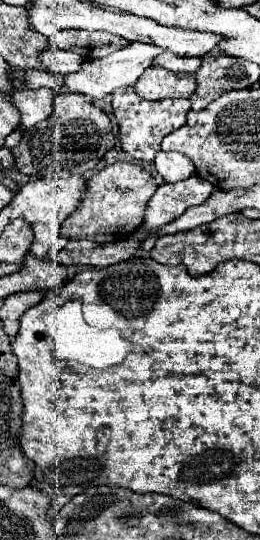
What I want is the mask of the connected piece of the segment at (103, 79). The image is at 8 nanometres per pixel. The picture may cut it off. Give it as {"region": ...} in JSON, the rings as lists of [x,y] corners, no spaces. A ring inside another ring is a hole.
{"region":[[[129,43],[127,47],[107,55],[103,59],[87,59],[83,63],[81,71],[65,75],[65,85],[61,89],[81,93],[89,99],[103,99],[103,97],[111,95],[115,89],[135,85],[135,81],[139,81],[141,73],[153,65],[153,61],[155,61],[155,57],[159,57],[159,53],[165,53],[165,49],[159,49],[159,47],[147,45],[147,43]]]}

